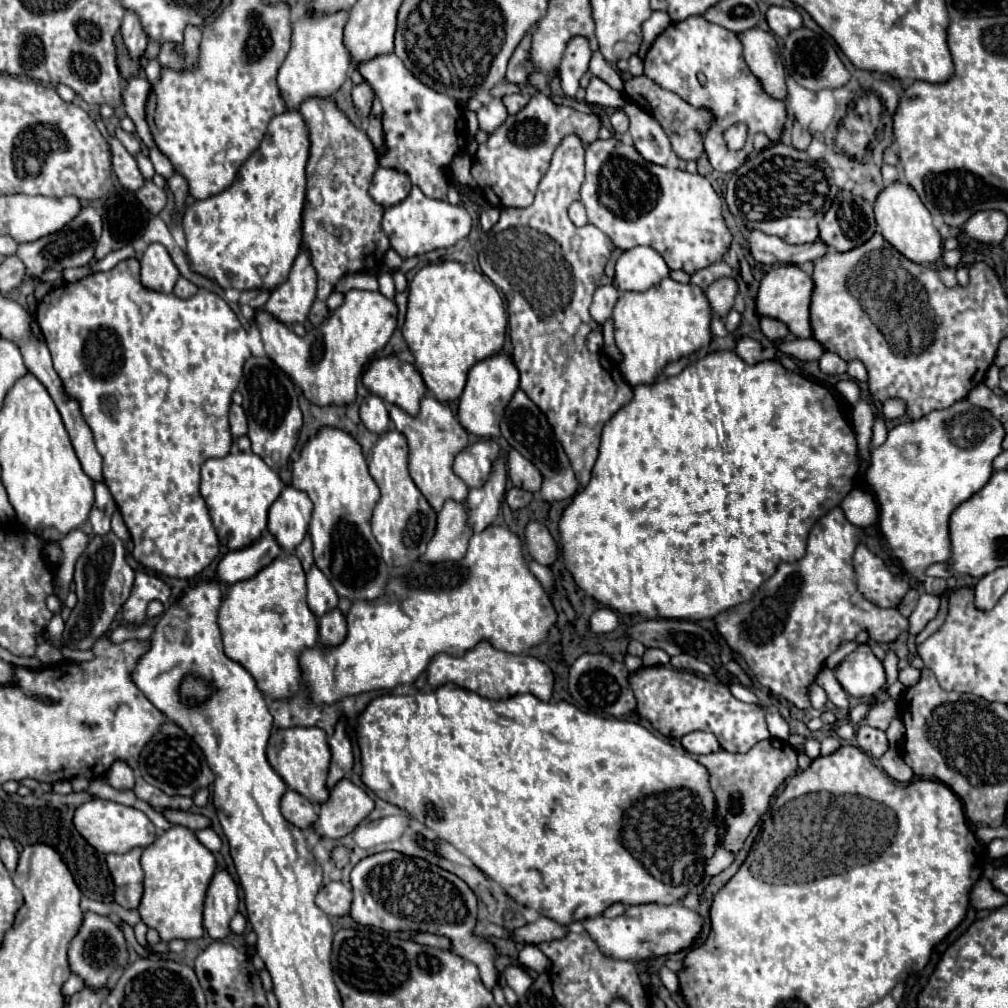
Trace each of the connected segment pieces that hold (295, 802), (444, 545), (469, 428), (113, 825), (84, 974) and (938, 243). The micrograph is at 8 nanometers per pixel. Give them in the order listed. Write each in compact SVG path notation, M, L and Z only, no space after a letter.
M288 790L284 794L284 798L282 798L282 814L284 814L284 818L288 822L292 822L300 830L312 828L312 824L318 818L314 806L294 790Z
M448 500L438 512L438 524L420 562L456 562L466 554L472 530L466 522L466 504Z
M496 354L492 358L486 358L478 364L472 366L472 370L468 372L468 382L466 388L460 396L460 404L458 404L458 422L460 426L464 426L466 432L478 436L478 438L498 438L500 436L500 426L498 426L498 416L494 414L494 406L506 406L512 398L512 394L518 388L518 370L514 366L514 362L504 356L504 354Z
M100 798L86 802L76 810L74 826L92 848L100 850L100 854L126 854L132 848L146 848L156 840L156 826L142 810Z
M86 912L82 928L70 944L68 960L70 960L72 972L78 974L86 982L86 986L112 988L128 964L128 950L126 950L126 940L122 930L108 916Z
M894 182L886 186L876 202L874 202L874 216L878 222L880 234L906 258L910 258L916 264L932 264L940 258L942 254L942 238L938 230L932 224L932 216L918 198L916 190L912 190L910 184L906 182Z

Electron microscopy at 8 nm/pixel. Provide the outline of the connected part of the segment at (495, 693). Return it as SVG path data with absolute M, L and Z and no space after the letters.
M478 642L472 650L468 650L460 658L450 654L436 654L428 666L428 682L434 690L446 682L452 682L490 700L502 700L516 694L532 694L542 702L548 702L552 696L554 676L552 670L538 658L508 654L496 650L490 642Z

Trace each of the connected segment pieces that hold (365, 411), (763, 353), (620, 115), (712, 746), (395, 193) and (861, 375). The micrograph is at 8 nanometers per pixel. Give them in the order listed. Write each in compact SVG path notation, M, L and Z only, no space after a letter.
M374 394L366 396L364 402L360 404L360 418L364 426L374 434L384 434L390 426L390 416L384 406L384 400Z
M740 338L736 344L736 354L748 362L748 364L756 364L760 360L772 360L776 356L774 348L764 348L760 342L756 342L754 338Z
M616 110L616 112L610 116L610 122L612 122L614 132L618 132L618 134L624 134L624 132L628 130L628 116L624 114L624 110Z
M690 732L682 738L682 746L692 754L692 756L700 756L700 754L712 754L720 750L720 744L716 740L714 734L710 732Z
M378 168L370 184L370 196L384 208L402 202L410 194L410 180L406 174L392 168Z
M860 360L848 362L848 374L850 374L850 378L854 378L854 380L858 380L858 382L866 382L866 380L868 380L866 368L864 368L864 364L862 364Z

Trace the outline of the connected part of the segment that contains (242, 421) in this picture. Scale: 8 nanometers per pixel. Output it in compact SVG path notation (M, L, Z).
M232 404L230 408L230 428L232 428L232 436L234 438L240 438L240 436L246 436L248 432L248 424L246 424L246 414L240 406Z

